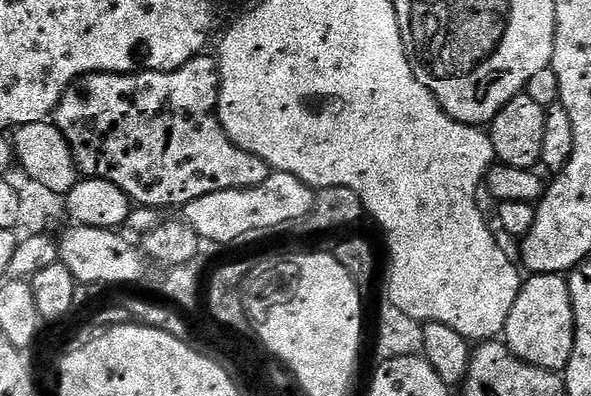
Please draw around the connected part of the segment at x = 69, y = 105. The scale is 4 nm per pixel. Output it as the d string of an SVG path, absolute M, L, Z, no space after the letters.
M197 55L182 67L177 69L150 69L147 71L133 71L131 73L85 73L76 78L67 91L62 95L54 114L54 123L62 131L66 143L70 143L70 151L76 160L77 170L85 178L112 183L129 197L133 203L149 210L168 209L171 205L183 207L204 195L226 192L231 189L254 189L261 185L269 175L270 167L260 157L245 152L234 144L228 137L228 132L222 127L217 109L220 103L220 66L217 58Z

